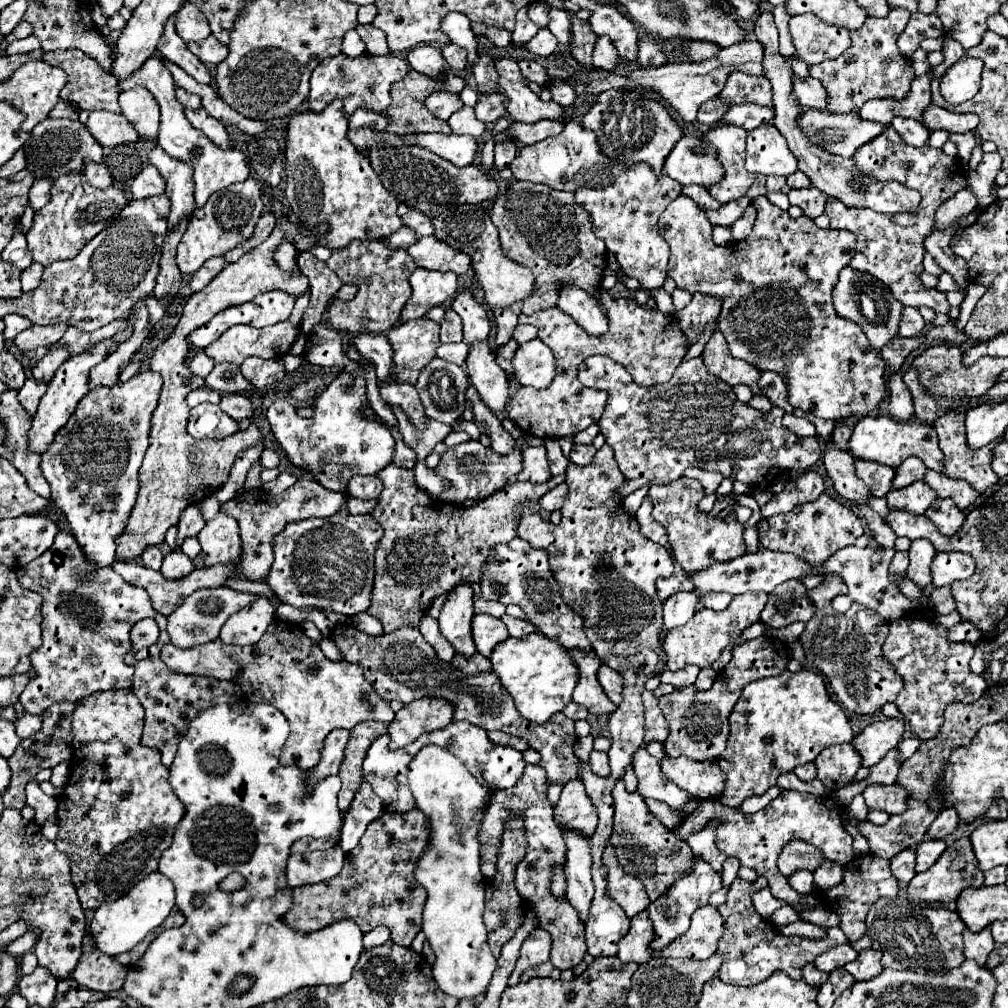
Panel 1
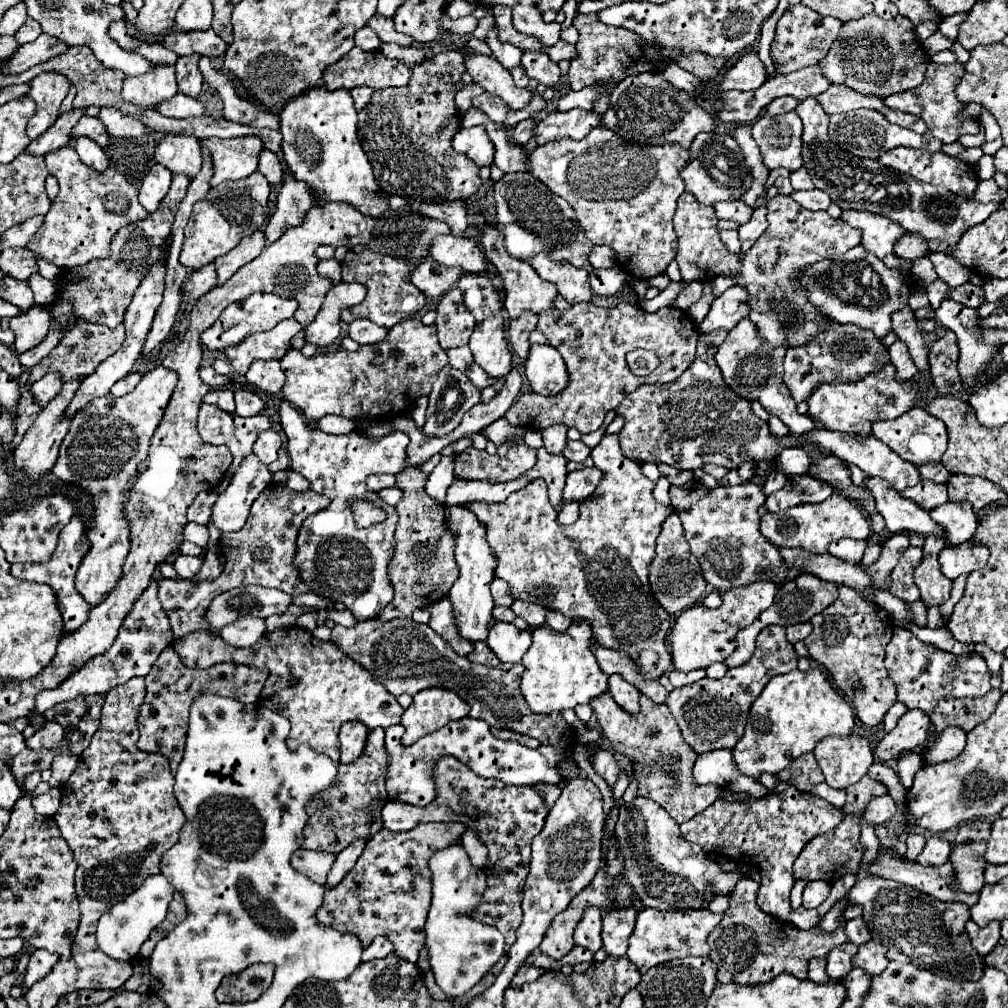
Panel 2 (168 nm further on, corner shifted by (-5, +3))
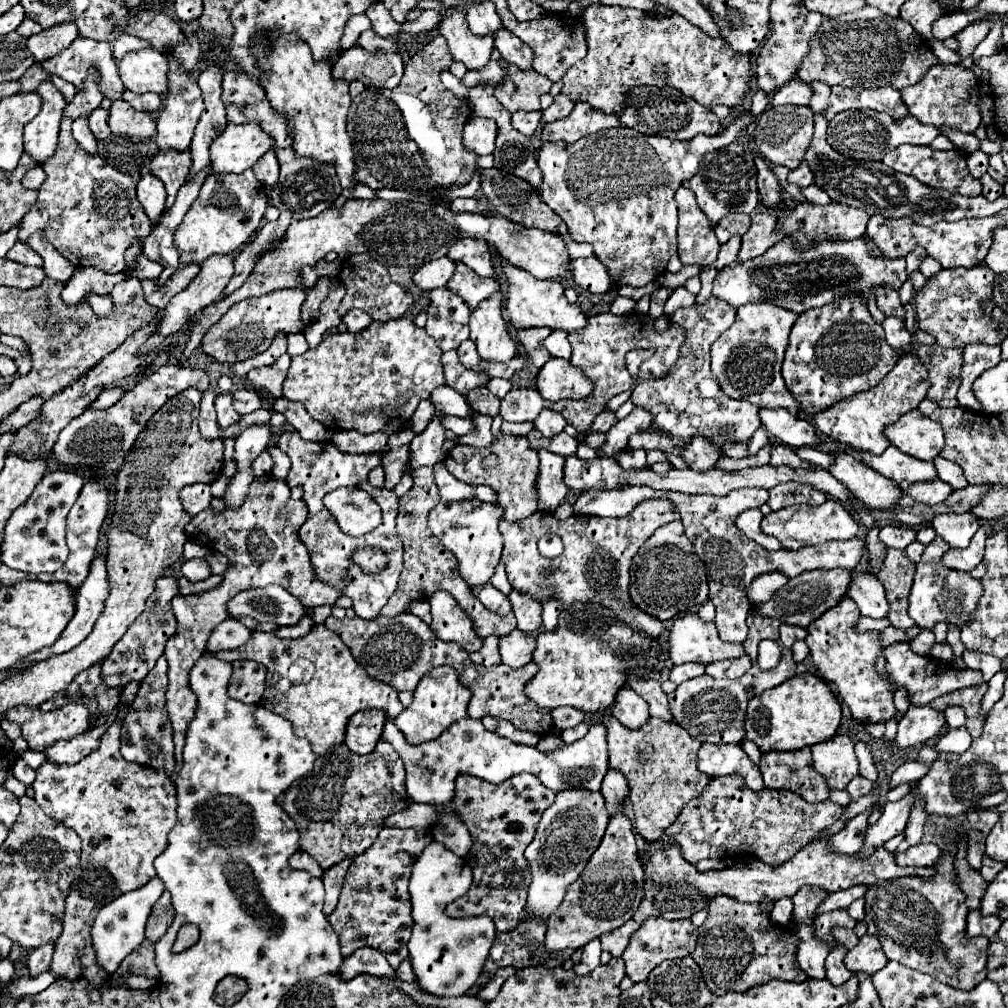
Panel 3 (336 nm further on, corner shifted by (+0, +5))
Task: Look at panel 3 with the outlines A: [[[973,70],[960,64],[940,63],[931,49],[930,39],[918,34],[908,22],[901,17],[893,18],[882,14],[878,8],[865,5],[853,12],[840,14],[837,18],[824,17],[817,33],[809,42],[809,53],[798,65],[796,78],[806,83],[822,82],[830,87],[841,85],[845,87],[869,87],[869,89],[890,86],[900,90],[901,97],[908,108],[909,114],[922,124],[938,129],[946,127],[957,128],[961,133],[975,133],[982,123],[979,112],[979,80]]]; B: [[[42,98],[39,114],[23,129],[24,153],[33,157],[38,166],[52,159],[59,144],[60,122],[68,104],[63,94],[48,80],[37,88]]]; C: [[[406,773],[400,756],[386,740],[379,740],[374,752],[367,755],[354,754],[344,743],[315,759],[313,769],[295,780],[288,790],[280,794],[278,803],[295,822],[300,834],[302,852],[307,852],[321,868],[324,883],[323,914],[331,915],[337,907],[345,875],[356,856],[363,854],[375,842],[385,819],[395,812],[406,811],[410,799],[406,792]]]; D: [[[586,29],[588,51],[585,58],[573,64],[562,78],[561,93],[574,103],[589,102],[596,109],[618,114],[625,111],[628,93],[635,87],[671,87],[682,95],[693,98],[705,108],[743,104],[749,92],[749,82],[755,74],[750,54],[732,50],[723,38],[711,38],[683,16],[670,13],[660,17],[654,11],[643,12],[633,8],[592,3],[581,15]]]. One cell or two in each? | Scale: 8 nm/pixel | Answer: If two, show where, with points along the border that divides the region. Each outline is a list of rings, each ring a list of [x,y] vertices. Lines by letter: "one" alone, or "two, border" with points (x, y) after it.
A: two, border (940, 63), (932, 66), (918, 81), (900, 90)
B: one
C: two, border (351, 859), (348, 858), (337, 863), (323, 873)
D: one

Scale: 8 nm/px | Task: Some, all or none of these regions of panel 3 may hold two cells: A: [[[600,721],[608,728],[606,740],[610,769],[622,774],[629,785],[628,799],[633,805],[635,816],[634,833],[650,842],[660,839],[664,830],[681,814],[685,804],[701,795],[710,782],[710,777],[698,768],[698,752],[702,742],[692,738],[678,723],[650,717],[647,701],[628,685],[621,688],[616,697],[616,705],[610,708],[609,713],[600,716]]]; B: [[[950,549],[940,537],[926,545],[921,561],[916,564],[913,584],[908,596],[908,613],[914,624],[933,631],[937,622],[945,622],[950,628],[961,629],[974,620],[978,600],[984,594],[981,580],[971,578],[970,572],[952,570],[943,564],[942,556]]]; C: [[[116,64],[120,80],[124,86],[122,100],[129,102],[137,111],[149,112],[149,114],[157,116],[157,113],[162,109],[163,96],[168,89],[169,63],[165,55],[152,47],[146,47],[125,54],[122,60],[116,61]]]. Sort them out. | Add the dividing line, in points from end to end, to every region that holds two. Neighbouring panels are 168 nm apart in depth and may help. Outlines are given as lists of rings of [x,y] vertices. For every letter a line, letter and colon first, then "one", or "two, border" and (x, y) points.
A: two, border (608, 713), (634, 730), (646, 723), (650, 717)
B: one
C: two, border (124, 89), (129, 89), (135, 93), (153, 92), (162, 96)

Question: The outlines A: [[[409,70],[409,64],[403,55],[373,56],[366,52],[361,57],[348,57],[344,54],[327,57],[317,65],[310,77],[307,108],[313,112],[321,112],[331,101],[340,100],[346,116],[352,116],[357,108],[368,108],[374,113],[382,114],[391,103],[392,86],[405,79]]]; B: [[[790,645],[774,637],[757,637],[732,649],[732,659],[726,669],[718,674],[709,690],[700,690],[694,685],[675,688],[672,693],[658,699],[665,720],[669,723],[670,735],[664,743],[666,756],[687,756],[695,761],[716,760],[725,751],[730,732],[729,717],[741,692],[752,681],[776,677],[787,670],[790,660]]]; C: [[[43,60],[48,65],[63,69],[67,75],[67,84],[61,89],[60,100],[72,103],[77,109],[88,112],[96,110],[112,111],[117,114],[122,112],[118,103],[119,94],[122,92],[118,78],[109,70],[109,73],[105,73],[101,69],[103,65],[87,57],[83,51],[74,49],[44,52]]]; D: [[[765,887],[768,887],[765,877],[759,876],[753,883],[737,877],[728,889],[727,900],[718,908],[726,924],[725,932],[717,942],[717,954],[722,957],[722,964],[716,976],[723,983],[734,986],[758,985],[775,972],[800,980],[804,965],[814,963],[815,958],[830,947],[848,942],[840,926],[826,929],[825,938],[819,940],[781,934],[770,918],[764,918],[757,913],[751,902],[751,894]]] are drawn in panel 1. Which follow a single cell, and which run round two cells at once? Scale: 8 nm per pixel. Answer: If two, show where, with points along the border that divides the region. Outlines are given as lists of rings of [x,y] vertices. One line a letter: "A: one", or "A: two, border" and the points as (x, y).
A: one
B: one
C: one
D: one

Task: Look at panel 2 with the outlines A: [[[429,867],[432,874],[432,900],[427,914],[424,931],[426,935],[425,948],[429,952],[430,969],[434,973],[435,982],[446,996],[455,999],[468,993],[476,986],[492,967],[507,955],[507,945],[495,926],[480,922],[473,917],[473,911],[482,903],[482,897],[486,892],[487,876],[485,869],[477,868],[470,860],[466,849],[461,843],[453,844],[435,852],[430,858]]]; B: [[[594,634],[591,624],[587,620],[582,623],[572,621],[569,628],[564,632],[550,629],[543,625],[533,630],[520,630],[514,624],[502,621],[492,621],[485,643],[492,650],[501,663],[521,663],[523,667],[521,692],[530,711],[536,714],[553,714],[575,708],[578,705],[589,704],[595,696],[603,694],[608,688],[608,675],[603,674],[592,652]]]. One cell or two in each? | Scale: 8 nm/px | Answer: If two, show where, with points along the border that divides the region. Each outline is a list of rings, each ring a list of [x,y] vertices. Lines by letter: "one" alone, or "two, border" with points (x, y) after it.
A: one
B: two, border (531, 630), (530, 643), (521, 657), (521, 662)

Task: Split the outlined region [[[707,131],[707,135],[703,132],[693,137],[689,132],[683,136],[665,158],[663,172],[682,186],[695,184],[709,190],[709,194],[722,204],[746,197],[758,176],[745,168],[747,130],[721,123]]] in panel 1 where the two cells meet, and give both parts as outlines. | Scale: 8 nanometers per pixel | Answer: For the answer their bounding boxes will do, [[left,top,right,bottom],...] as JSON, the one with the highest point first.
[[701,123,758,204],[663,132,724,190]]

